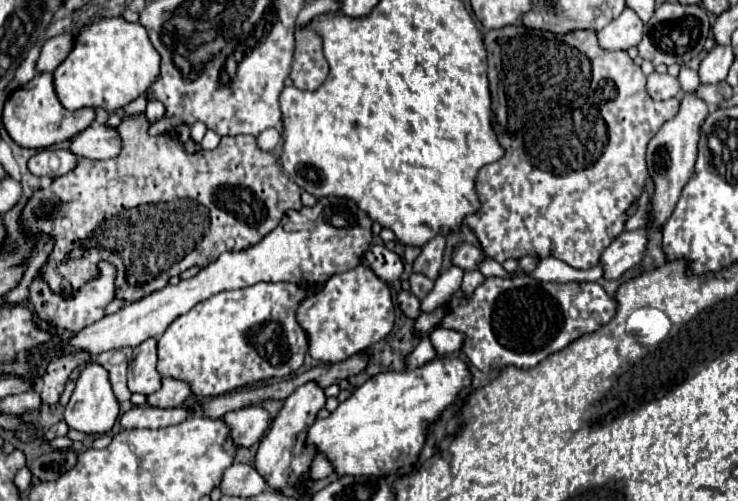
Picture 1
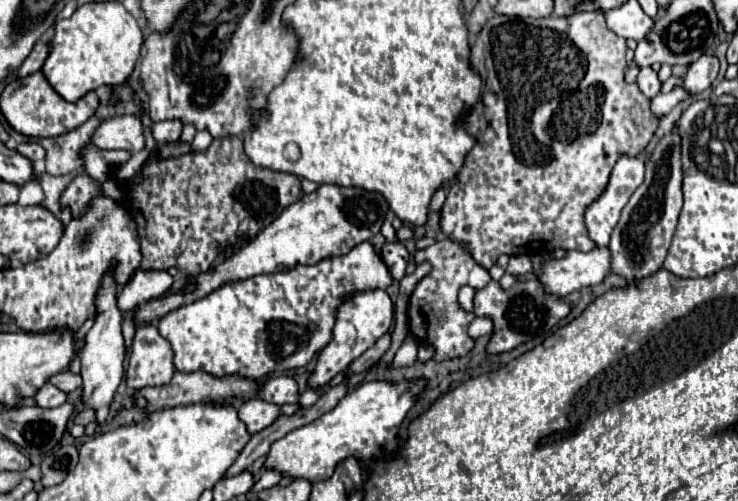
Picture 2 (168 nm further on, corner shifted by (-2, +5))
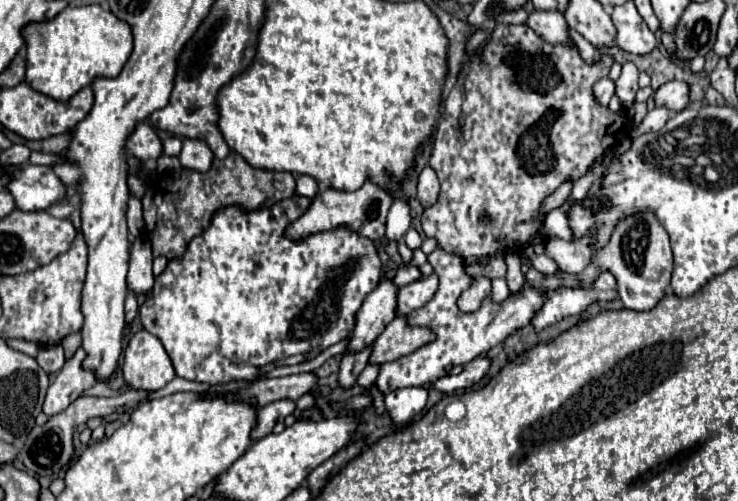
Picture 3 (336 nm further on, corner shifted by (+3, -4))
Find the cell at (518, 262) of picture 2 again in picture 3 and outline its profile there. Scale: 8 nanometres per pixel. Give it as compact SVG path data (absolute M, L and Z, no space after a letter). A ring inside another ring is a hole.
M496 278L492 282L492 296L494 296L494 302L502 302L510 296L510 288L506 284L506 278Z

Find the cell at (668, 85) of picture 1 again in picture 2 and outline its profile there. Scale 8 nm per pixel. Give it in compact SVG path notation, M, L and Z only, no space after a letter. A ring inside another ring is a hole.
M651 67L641 69L635 83L637 83L637 87L643 91L643 95L647 95L649 99L655 97L655 95L659 95L661 83L659 83L659 79L657 79L657 73L655 73Z

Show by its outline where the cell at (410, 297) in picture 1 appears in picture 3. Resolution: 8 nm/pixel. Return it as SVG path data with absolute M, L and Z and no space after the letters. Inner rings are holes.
M292 196L274 204L272 210L238 212L226 208L214 216L210 228L192 238L182 260L170 260L162 276L156 278L154 290L140 306L144 330L158 336L166 348L176 376L206 382L254 382L266 372L268 364L290 356L308 358L328 346L344 340L354 328L354 312L362 300L380 284L382 264L372 240L358 236L346 228L338 232L322 232L308 240L292 242L284 238L284 228L294 222L310 204L310 198Z

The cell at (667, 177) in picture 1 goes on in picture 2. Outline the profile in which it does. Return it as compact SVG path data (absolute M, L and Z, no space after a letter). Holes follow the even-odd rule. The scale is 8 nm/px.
M671 131L657 143L653 153L647 157L645 179L635 189L629 203L623 207L621 219L615 225L611 241L607 245L611 253L611 273L621 275L629 285L657 273L663 267L683 205L681 181L681 147L677 133Z

